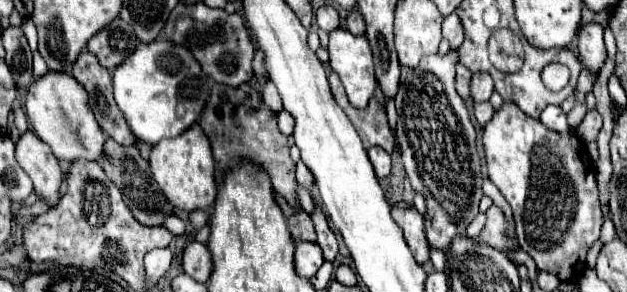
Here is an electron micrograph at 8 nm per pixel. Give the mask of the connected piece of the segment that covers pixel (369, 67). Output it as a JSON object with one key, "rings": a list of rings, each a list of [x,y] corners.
{"rings":[[[336,28],[334,32],[330,32],[330,46],[328,46],[328,54],[330,54],[330,66],[332,70],[340,76],[346,96],[350,100],[350,104],[354,108],[366,108],[370,98],[374,96],[376,88],[378,88],[378,80],[374,76],[374,60],[372,60],[372,50],[368,46],[366,36],[352,36],[348,30],[344,28]]]}

